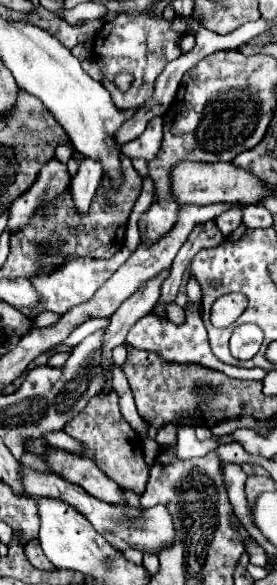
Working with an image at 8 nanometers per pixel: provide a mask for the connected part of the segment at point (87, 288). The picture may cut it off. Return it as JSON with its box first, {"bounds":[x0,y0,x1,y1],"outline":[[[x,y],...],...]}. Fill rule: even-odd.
{"bounds":[29,248,131,316],"outline":[[[123,248],[119,250],[115,256],[111,256],[109,260],[95,260],[95,258],[71,258],[67,260],[65,264],[61,264],[59,268],[55,268],[53,272],[49,274],[37,274],[37,276],[31,276],[29,282],[33,284],[33,288],[37,290],[37,296],[39,296],[39,302],[35,308],[31,308],[31,316],[37,316],[39,312],[45,312],[45,310],[51,310],[51,312],[67,312],[69,308],[77,306],[77,304],[83,304],[83,302],[89,302],[93,298],[93,294],[111,278],[111,274],[131,256],[129,248]]]}

